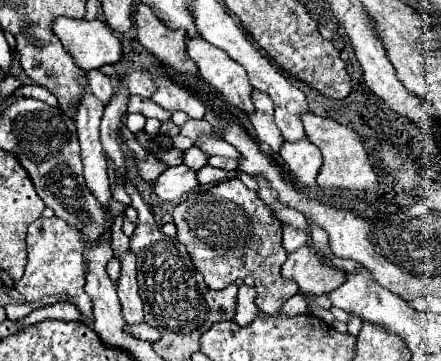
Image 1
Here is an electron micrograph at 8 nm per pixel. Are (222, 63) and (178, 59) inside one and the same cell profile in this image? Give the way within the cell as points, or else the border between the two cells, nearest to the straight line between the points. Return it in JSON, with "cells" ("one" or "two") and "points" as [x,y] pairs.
{"cells":"two","points":[[188,38],[188,43],[186,44],[187,53],[189,54],[189,57],[197,64],[198,70],[200,71],[200,76]]}

